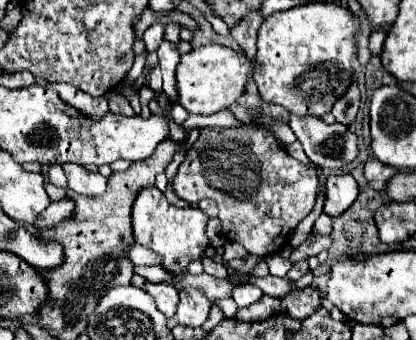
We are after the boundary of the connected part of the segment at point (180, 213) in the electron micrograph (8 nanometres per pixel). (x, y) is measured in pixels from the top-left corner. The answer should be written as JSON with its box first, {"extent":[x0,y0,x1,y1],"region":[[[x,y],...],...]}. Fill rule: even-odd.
{"extent":[133,186,209,274],"region":[[[145,186],[133,204],[133,234],[135,242],[139,242],[145,248],[153,248],[157,254],[161,254],[163,266],[173,272],[181,274],[187,270],[187,264],[191,260],[199,260],[203,250],[209,246],[209,238],[205,234],[209,216],[201,212],[199,208],[177,208],[167,202],[161,190],[155,186]]]}

